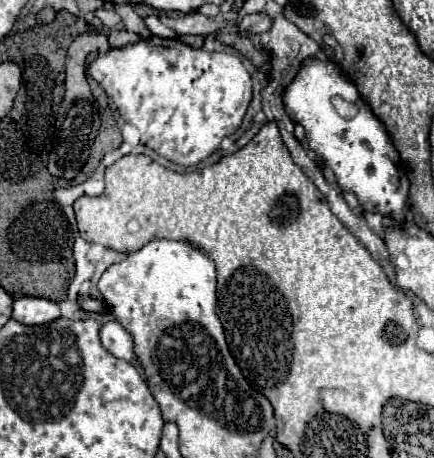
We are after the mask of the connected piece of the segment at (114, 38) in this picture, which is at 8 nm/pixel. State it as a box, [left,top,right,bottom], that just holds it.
[109,29,139,47]

